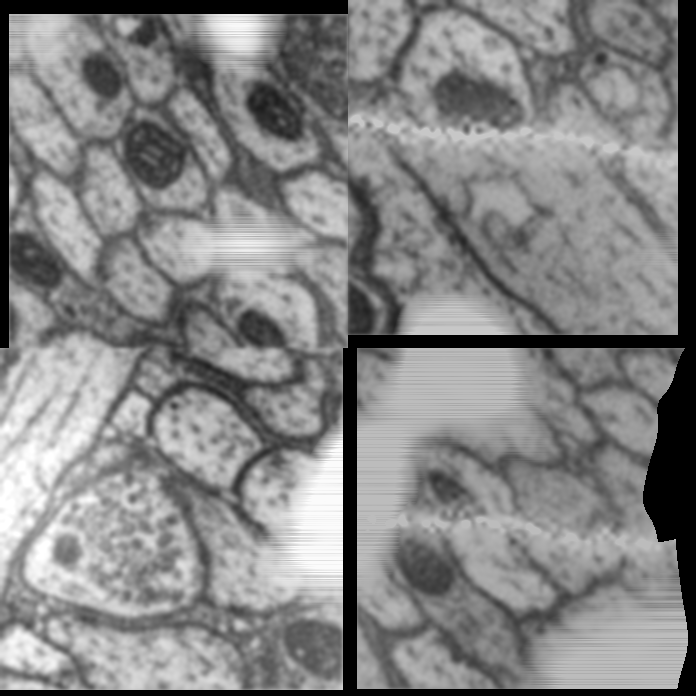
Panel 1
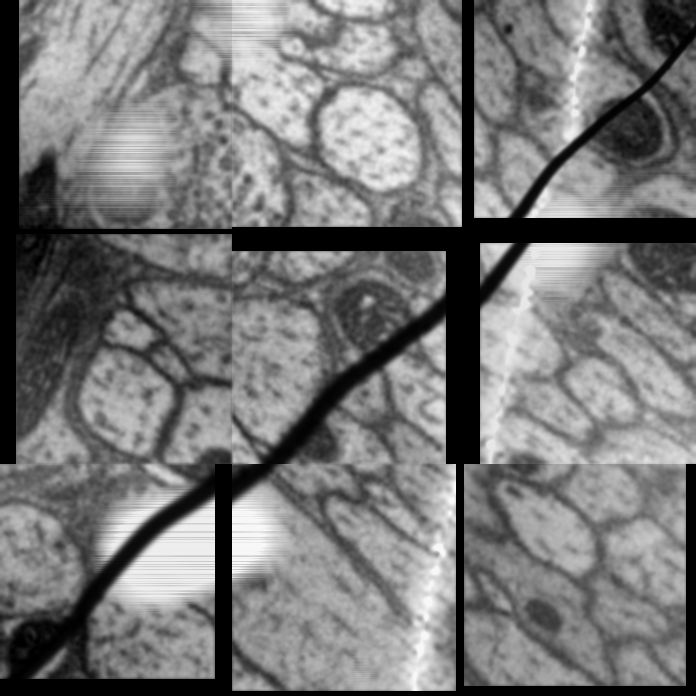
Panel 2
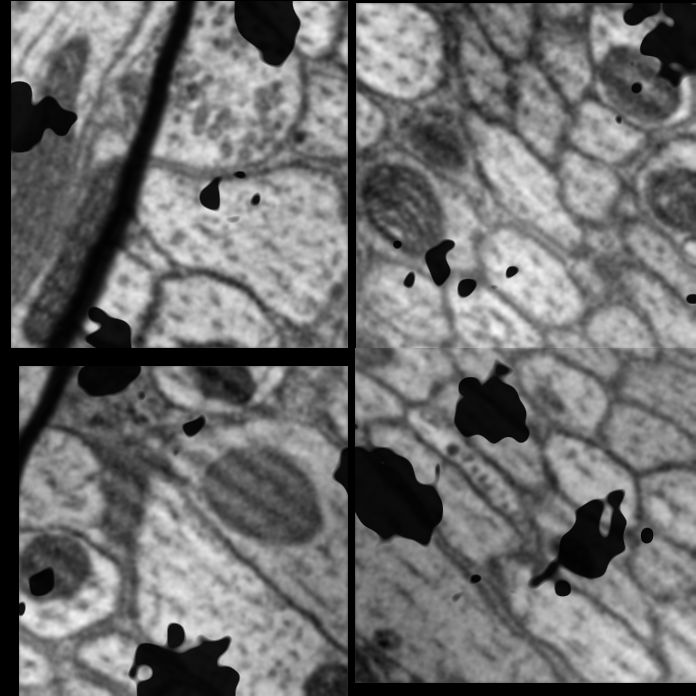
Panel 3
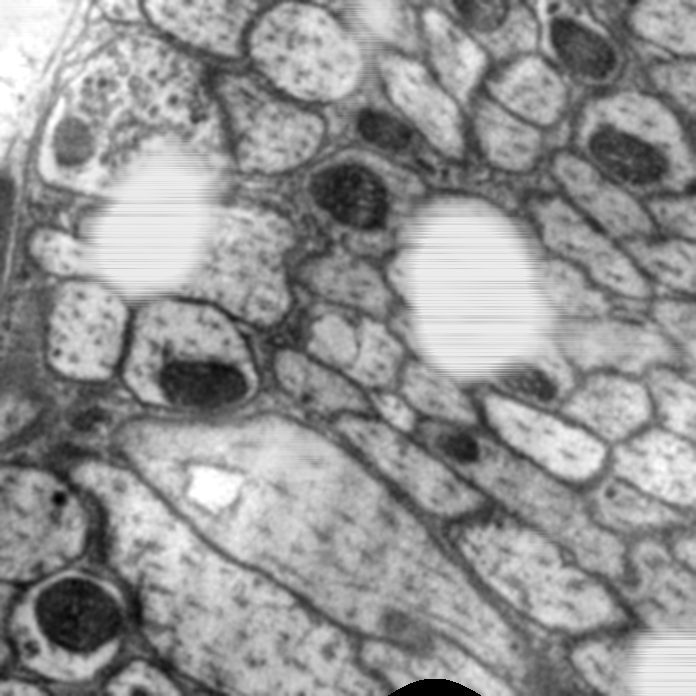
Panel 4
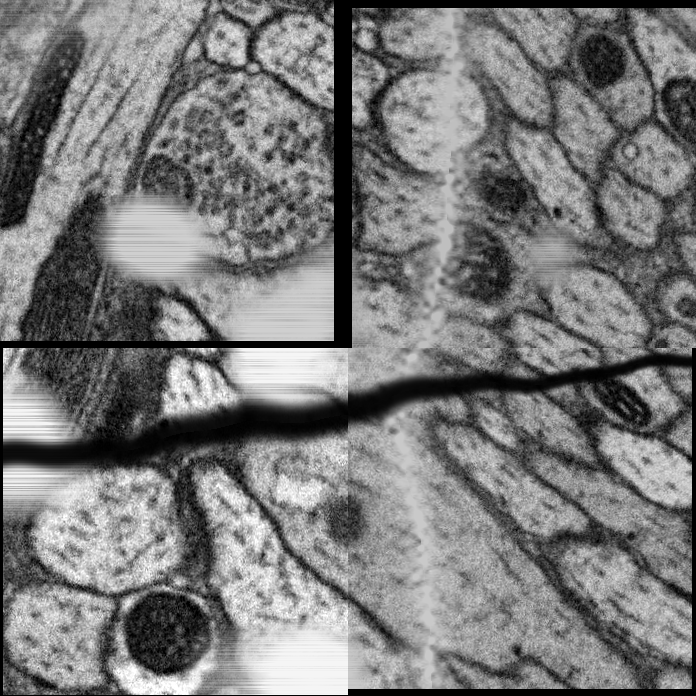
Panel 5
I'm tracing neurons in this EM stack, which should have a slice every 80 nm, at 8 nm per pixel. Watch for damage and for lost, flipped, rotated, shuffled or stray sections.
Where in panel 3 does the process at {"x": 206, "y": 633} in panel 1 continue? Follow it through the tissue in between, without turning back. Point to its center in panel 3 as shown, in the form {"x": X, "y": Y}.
{"x": 283, "y": 237}

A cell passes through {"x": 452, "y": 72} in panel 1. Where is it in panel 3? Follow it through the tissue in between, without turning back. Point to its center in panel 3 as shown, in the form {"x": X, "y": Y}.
{"x": 212, "y": 336}

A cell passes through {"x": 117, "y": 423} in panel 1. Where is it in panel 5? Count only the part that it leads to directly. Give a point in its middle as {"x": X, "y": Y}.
{"x": 226, "y": 42}

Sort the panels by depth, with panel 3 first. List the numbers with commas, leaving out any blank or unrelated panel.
3, 2, 5, 4, 1

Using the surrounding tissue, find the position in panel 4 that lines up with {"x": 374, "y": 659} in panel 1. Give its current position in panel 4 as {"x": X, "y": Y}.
{"x": 421, "y": 539}

